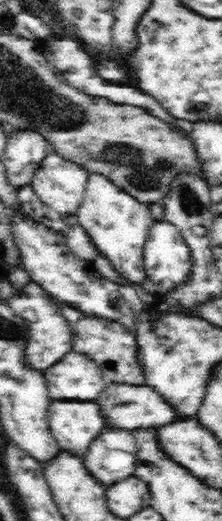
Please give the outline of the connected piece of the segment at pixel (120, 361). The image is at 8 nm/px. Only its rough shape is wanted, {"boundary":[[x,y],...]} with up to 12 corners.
{"boundary":[[66,303],[73,351],[109,383],[146,385],[133,332]]}

